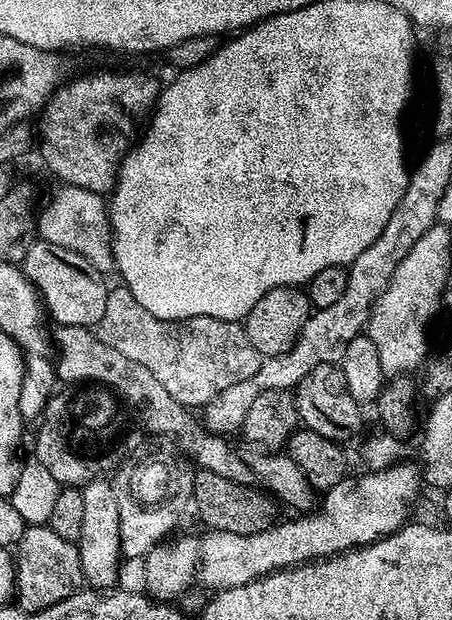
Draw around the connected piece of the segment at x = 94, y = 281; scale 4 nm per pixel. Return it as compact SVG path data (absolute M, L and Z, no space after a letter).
M37 238L25 251L23 261L25 277L41 295L45 311L58 325L79 324L82 326L100 325L103 310L107 306L109 288L105 284L106 277L70 248L55 246L51 242Z

